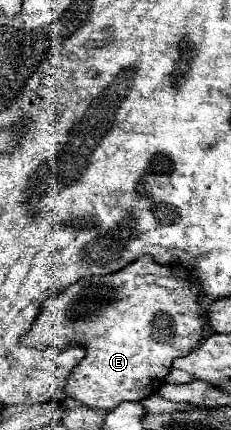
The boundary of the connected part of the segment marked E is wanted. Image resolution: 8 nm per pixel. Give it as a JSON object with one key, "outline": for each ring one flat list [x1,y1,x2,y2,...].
{"outline":[[147,254,119,272,105,276,85,276,57,296,49,298,33,322,33,328,21,336,19,342,27,348,81,346,85,350,85,358,71,370,67,378,67,396,79,400,87,408,109,412,121,402,141,402,145,396,159,392,173,360,189,354,195,346,199,346,203,338,203,322,199,312,199,288,189,282,179,282,171,274,169,266,157,264]]}

